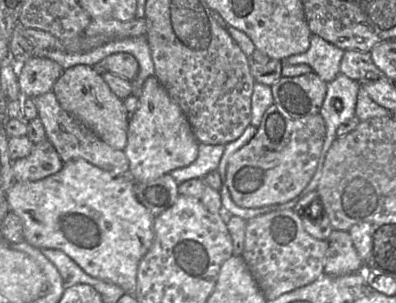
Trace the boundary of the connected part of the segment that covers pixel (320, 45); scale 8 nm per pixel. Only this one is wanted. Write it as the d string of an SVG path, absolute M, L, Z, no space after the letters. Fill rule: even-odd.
M311 33L310 46L302 54L283 59L283 64L309 65L325 83L331 82L340 73L344 51Z

